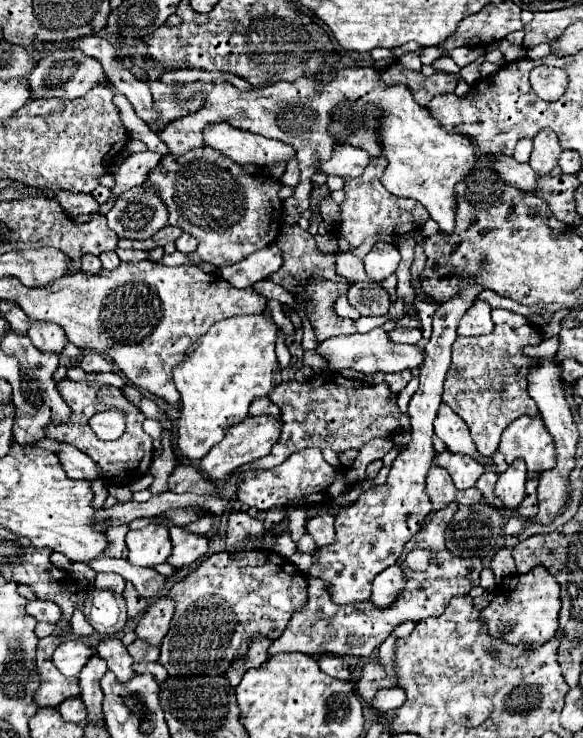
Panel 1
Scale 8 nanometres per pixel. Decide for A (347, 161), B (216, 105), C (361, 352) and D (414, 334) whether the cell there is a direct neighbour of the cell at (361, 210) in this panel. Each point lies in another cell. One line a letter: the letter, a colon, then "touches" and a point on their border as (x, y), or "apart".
A: touches (362, 172)
B: touches (400, 196)
C: apart
D: apart

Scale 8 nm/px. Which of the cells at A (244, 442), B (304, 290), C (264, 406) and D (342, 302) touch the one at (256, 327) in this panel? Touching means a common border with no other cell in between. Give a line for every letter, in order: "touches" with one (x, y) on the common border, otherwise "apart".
A: touches (222, 438)
B: apart
C: touches (252, 400)
D: apart

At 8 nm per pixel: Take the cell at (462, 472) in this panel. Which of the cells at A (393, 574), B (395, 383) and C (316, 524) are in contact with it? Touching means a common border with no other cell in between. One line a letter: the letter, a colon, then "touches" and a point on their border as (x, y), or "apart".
A: apart
B: apart
C: apart

